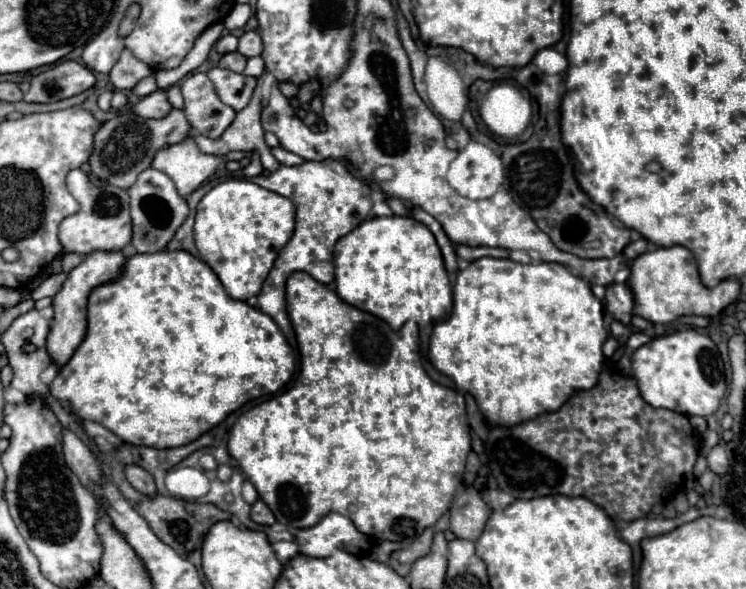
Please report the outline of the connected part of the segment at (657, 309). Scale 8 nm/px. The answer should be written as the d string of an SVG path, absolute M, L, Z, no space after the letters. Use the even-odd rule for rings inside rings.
M684 246L658 248L654 252L640 254L632 262L632 274L628 278L628 286L634 294L634 314L654 324L668 324L678 316L688 316L688 314L712 316L710 288L702 286L696 262Z

